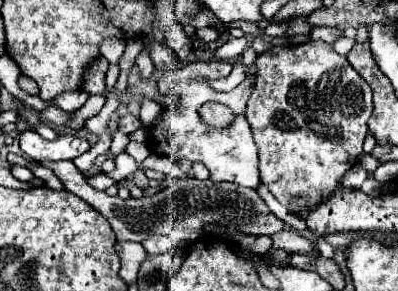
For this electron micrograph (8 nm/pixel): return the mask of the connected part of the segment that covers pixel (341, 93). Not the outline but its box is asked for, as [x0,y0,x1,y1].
[246,40,372,210]

